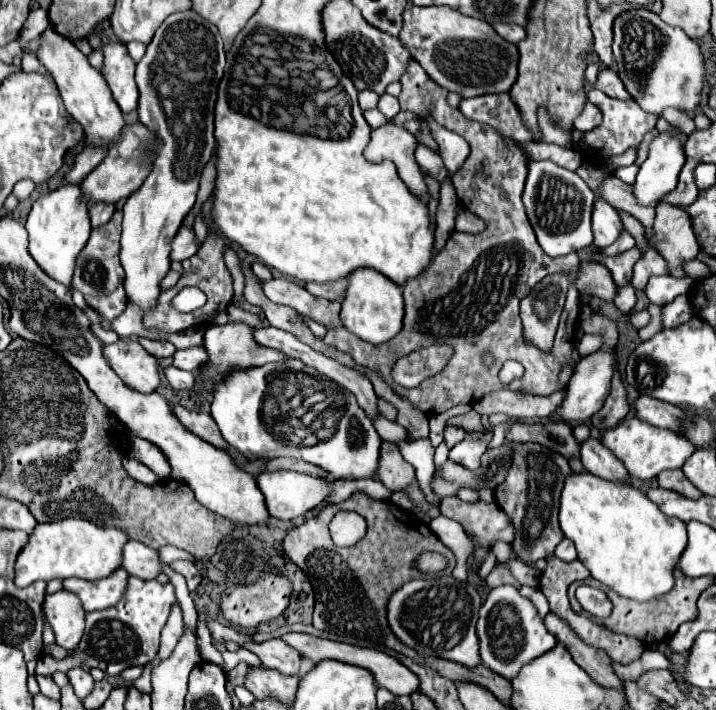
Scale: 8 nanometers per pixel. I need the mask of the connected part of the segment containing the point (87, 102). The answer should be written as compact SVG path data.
M48 28L42 38L42 46L36 52L40 62L46 66L50 76L54 78L58 92L62 96L62 102L66 110L72 114L76 122L82 124L84 128L84 146L94 146L94 148L108 148L112 146L122 132L124 118L122 110L112 98L112 92L104 80L104 76L88 64L88 58L64 36L60 36L54 28Z

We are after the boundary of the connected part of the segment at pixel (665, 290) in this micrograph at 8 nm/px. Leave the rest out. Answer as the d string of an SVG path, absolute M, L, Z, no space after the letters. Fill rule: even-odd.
M670 274L652 276L646 286L646 296L652 304L664 306L664 304L670 304L676 296L688 294L692 284L694 284L694 280L690 276L684 276L684 278L674 278Z

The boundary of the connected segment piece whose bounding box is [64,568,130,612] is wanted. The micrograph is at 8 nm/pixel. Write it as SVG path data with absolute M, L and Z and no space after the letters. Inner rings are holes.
M118 568L112 576L102 578L102 580L80 580L80 578L66 578L64 588L78 594L84 610L104 610L110 606L116 606L120 598L124 596L126 582L128 582L128 572L124 568Z

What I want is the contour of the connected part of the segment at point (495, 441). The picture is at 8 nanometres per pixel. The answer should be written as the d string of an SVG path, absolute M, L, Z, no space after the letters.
M508 420L504 424L498 424L492 428L492 438L488 442L488 448L496 448L496 446L502 446L504 444L504 432L506 432L506 426L514 424L514 420Z

